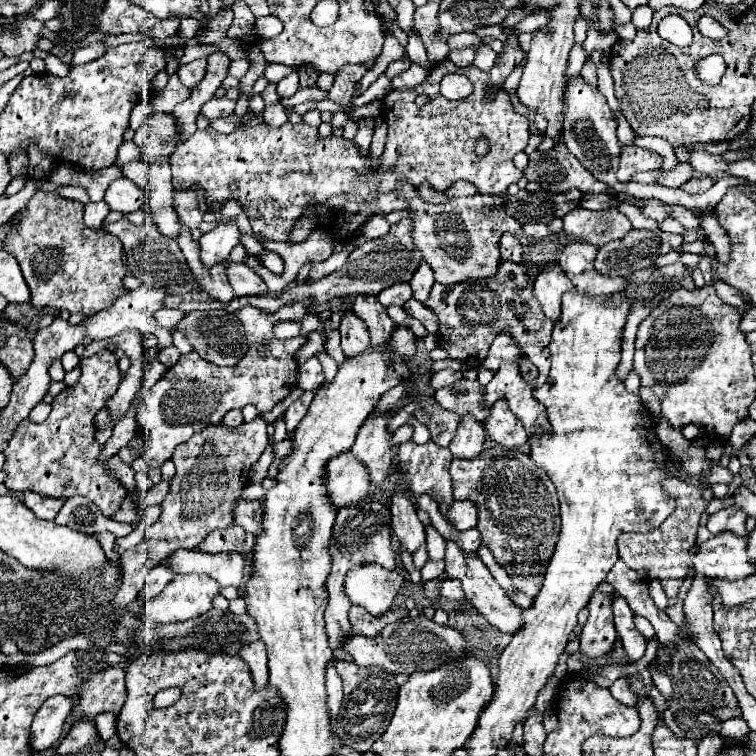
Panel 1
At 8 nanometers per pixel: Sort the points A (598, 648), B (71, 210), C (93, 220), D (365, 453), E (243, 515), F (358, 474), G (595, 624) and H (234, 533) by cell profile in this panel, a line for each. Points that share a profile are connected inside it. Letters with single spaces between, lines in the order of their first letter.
A G
B
C
D
E
F
H

